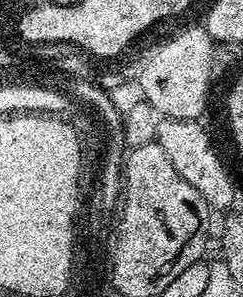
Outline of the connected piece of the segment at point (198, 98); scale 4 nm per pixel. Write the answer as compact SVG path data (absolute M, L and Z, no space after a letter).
M203 25L188 26L173 38L165 37L155 56L140 66L140 78L144 81L143 101L154 104L156 111L165 118L199 119L208 106L208 89L214 85L211 76L212 47L214 43Z

